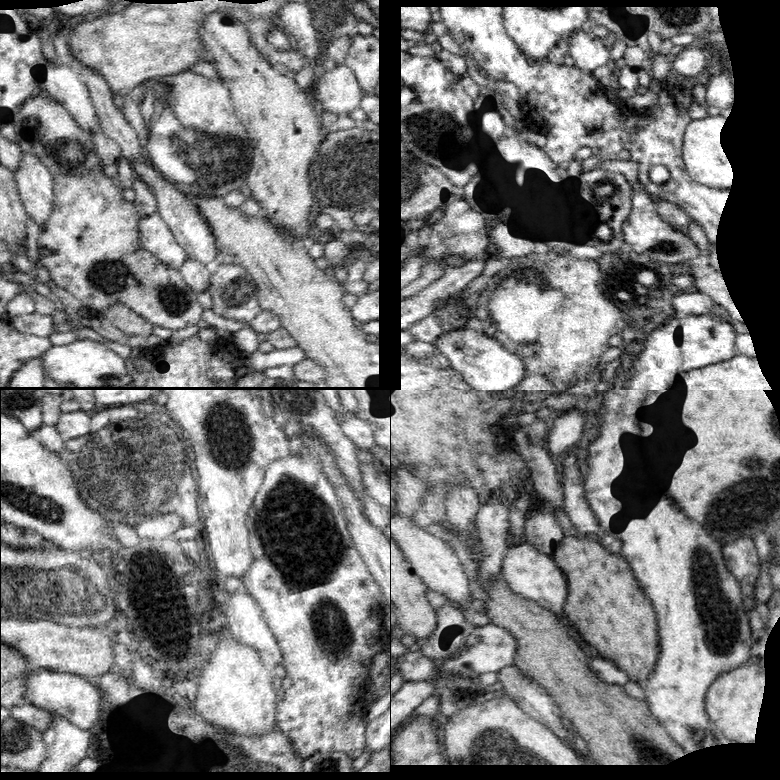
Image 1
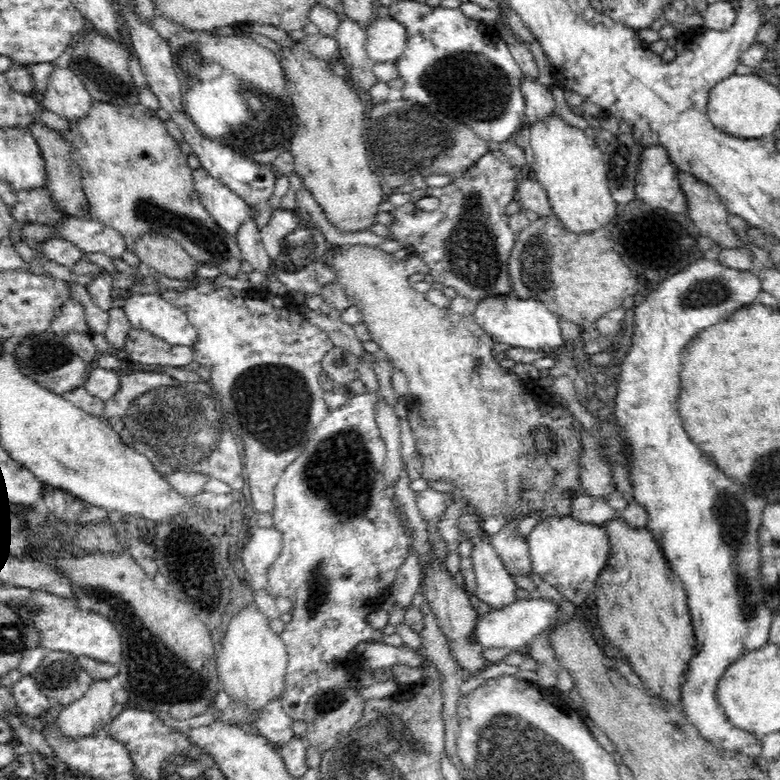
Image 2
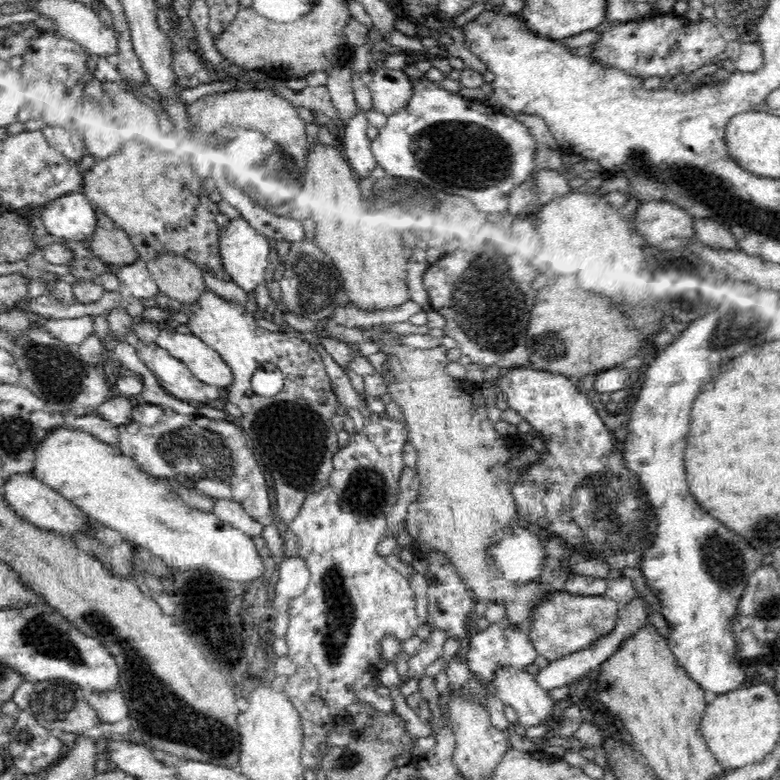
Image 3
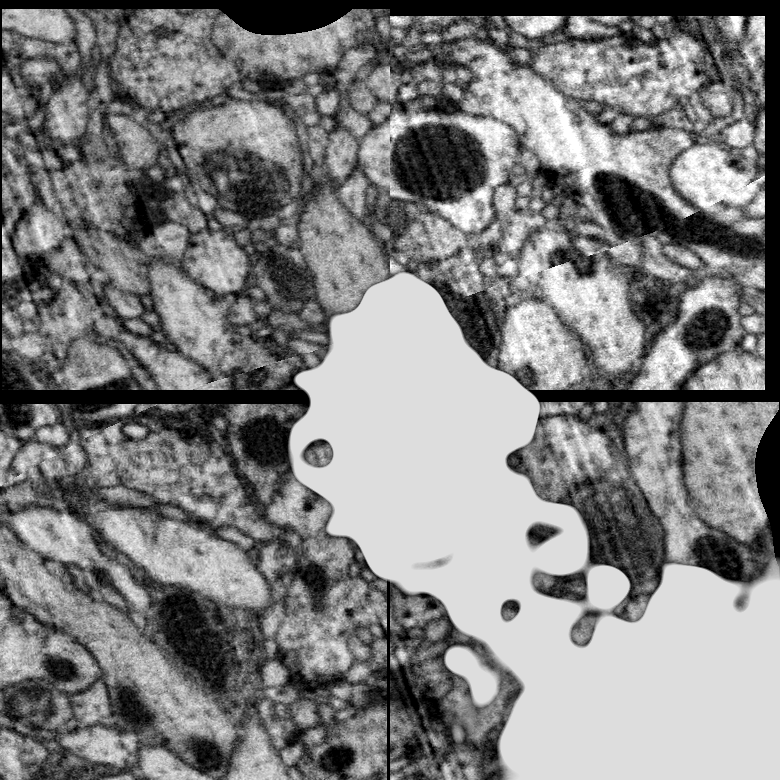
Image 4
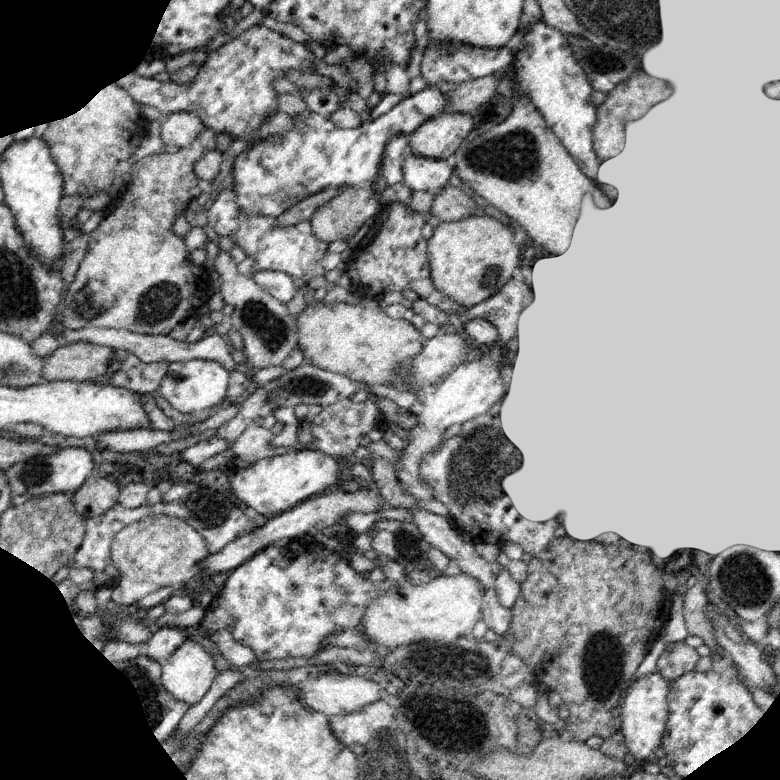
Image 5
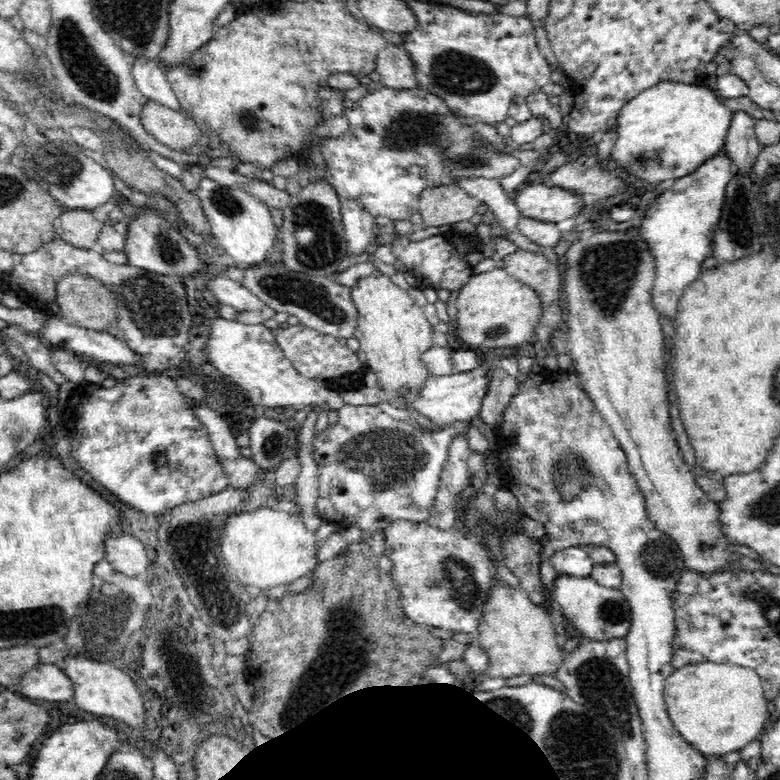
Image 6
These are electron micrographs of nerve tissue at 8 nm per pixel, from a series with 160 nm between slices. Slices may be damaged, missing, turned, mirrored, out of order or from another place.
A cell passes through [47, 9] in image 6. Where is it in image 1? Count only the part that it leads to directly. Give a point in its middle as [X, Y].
[36, 186]

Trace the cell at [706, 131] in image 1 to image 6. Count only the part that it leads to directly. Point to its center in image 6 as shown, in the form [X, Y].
[665, 132]

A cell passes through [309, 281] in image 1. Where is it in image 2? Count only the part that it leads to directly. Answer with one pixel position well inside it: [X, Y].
[472, 415]

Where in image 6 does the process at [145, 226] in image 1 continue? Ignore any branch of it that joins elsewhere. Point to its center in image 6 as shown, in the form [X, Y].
[243, 226]

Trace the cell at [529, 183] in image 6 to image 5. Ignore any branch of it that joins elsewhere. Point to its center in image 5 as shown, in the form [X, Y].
[440, 137]

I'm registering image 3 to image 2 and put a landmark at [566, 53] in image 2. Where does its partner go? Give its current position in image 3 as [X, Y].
[572, 113]

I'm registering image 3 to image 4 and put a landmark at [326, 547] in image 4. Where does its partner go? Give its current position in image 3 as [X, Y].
[345, 536]

